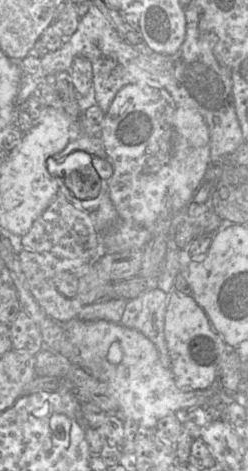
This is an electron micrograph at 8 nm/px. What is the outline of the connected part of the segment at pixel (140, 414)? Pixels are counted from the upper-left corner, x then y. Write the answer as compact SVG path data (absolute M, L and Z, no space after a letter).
M78 318L64 326L79 350L82 368L107 384L117 401L120 416L136 426L154 428L162 417L202 407L216 392L223 391L214 382L202 390L184 391L177 387L171 367L161 363L157 347L138 330L106 320L82 321Z

